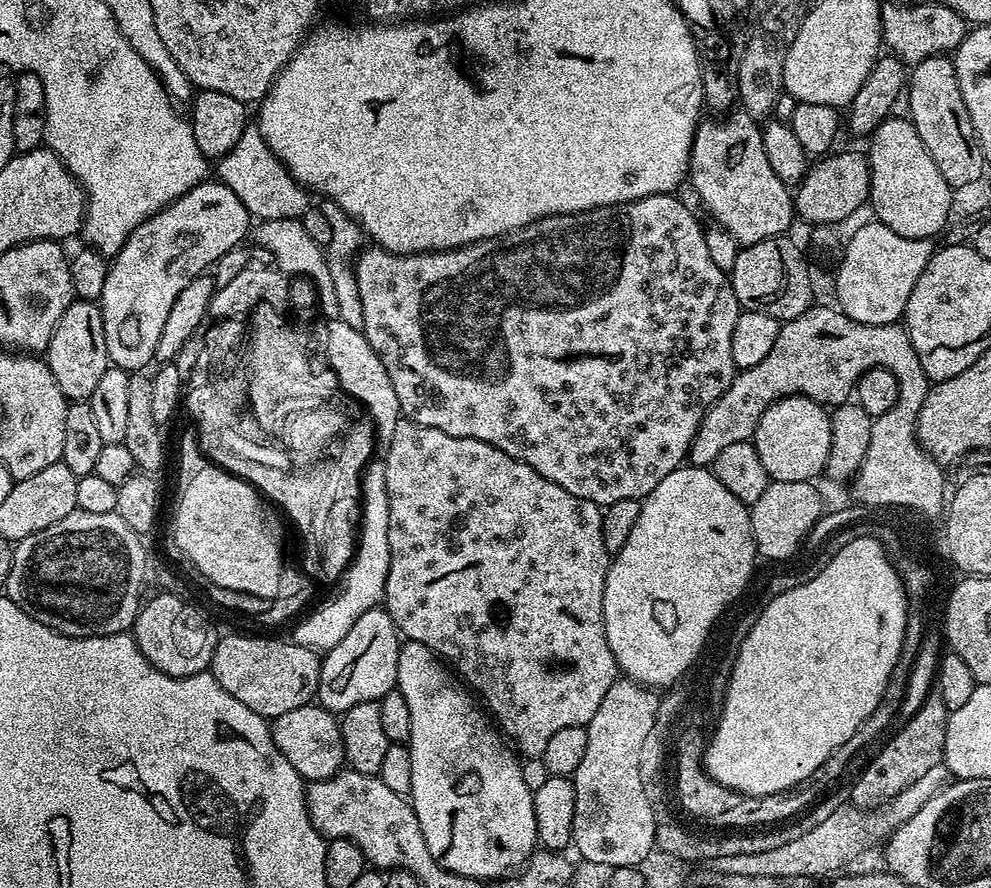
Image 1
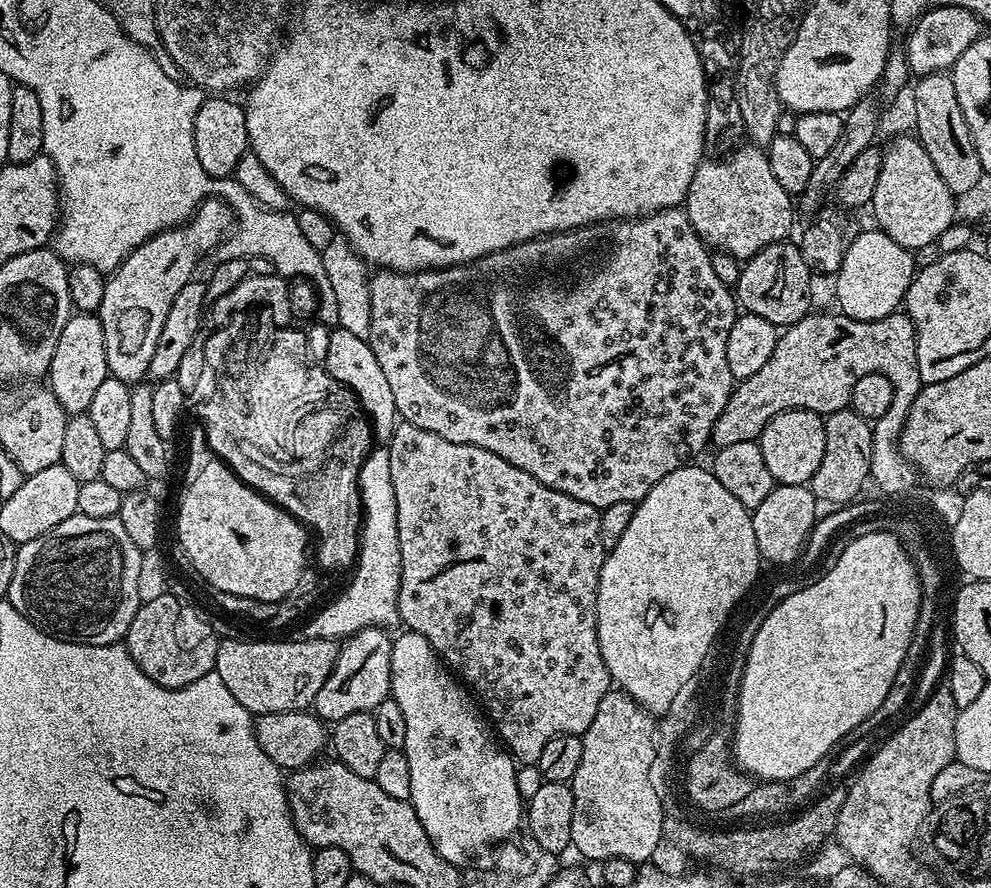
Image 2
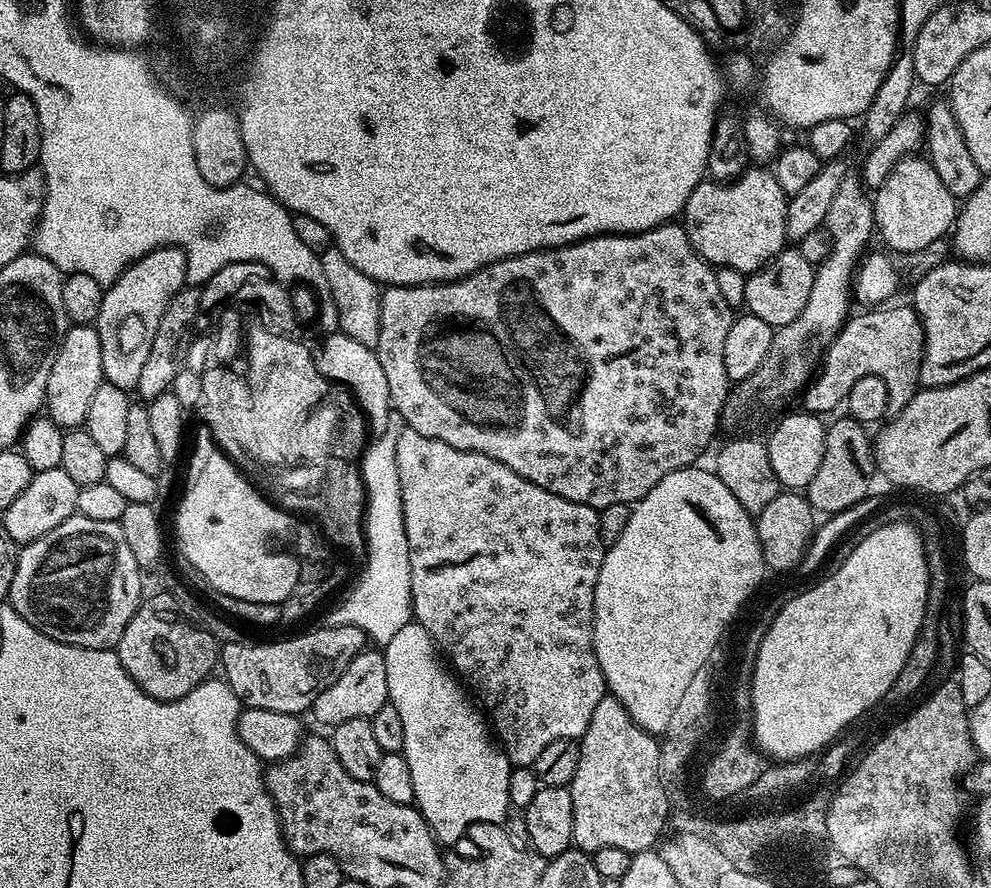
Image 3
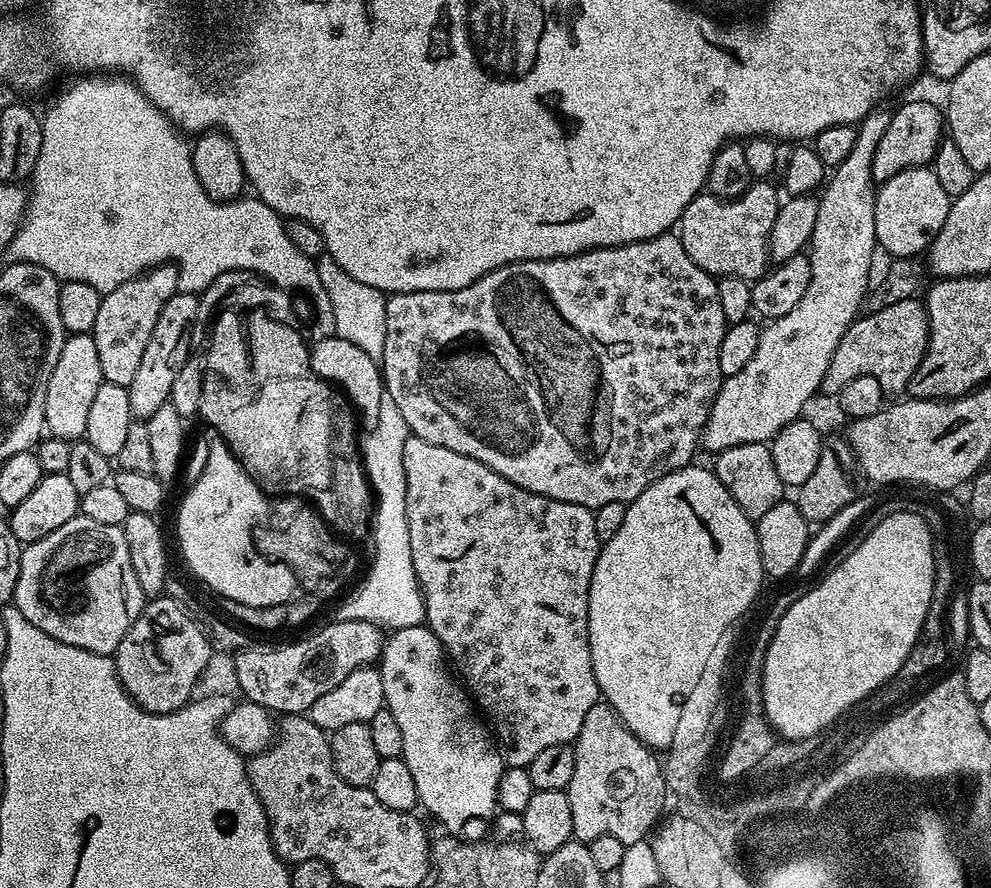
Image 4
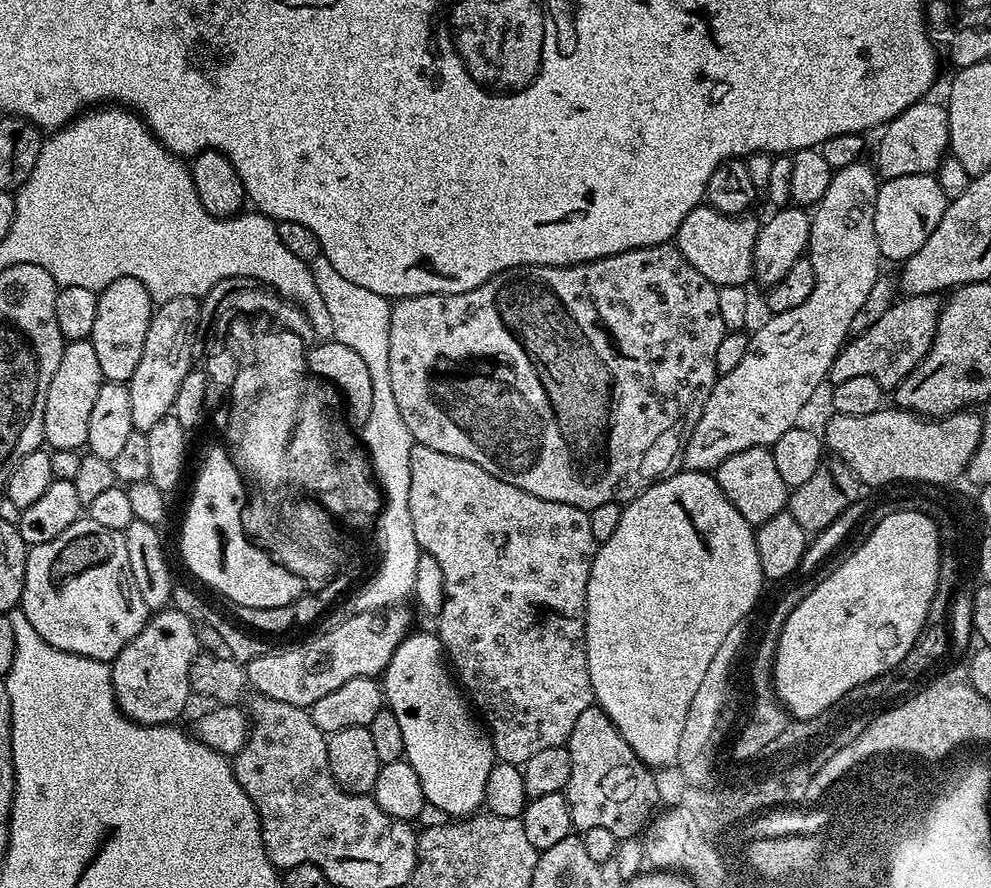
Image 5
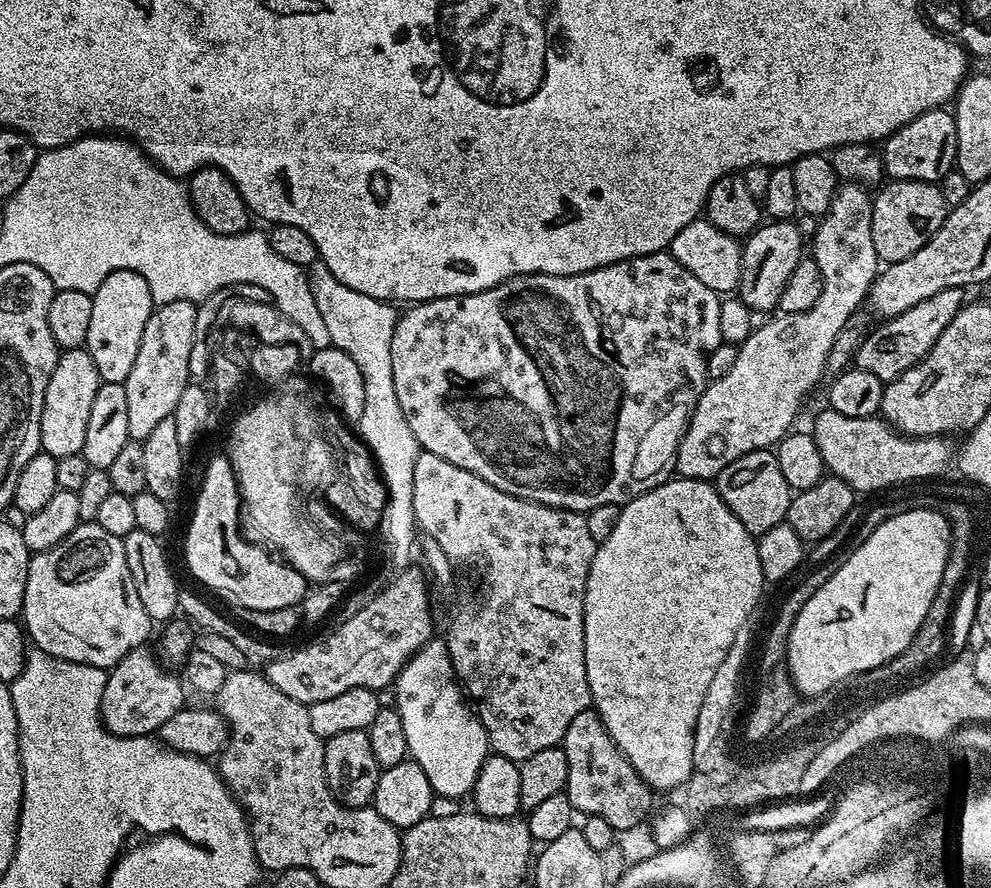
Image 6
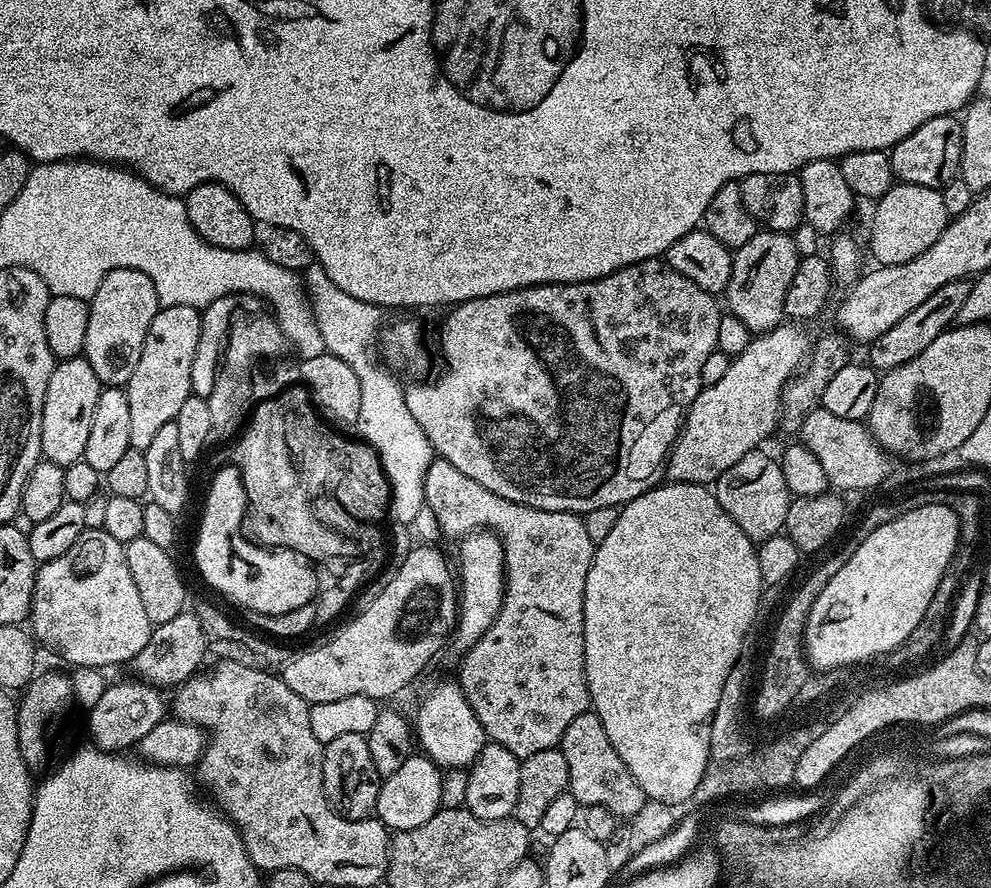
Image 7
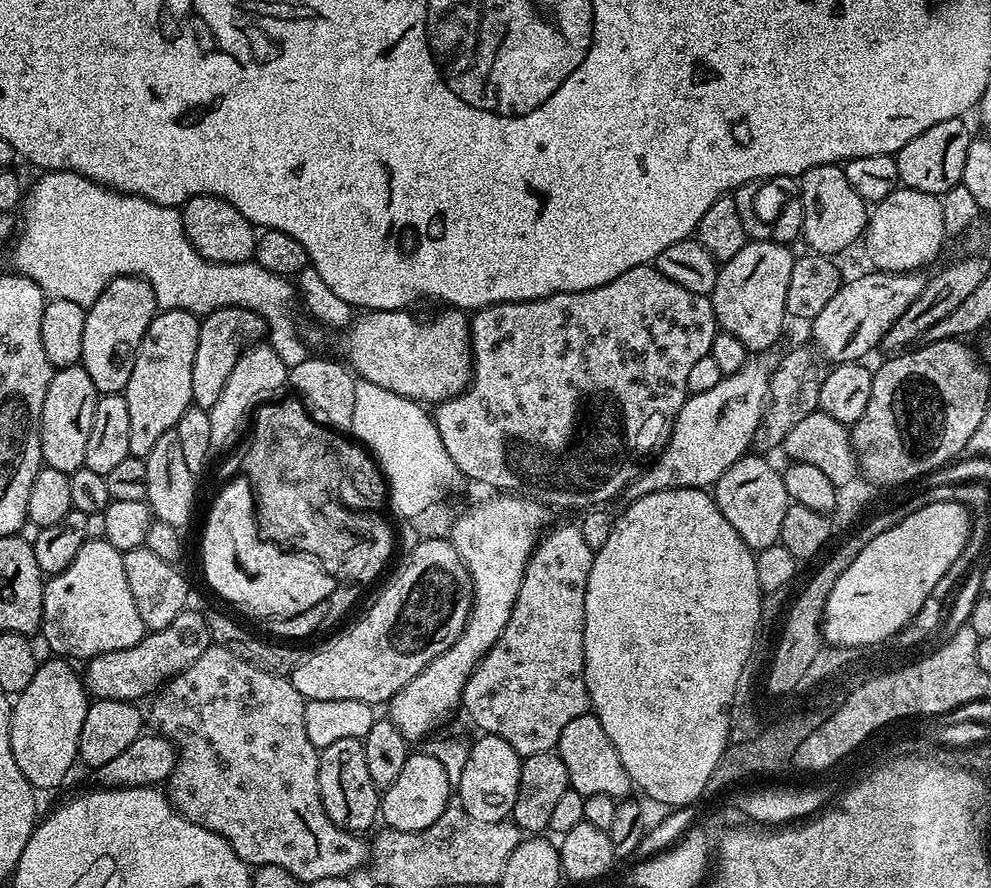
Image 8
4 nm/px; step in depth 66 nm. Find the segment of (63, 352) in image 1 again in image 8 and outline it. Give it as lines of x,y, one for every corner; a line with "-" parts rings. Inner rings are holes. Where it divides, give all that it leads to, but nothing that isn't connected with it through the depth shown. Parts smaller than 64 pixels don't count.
80,364
53,371
46,390
46,402
42,402
40,419
40,449
42,461
47,467
69,474
84,467
86,442
90,438
90,426
94,426
97,399
94,382
90,382
90,374
86,374

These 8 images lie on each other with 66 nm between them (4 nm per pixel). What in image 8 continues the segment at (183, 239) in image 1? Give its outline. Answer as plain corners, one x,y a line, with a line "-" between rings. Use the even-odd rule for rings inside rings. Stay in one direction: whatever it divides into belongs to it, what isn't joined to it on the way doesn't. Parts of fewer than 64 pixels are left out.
119,276
114,278
102,290
102,294
86,310
86,330
82,330
82,354
80,364
90,374
90,382
94,382
97,393
123,393
126,382
130,382
130,370
134,370
134,358
138,354
138,346
156,316
156,295
148,280
140,276

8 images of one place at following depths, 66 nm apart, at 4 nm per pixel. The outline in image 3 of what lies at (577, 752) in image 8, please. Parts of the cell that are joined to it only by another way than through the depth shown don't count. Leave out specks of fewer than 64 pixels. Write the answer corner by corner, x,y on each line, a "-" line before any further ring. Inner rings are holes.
605,694
602,702
598,702
594,714
590,717
590,726
586,726
586,734
578,743
578,770
574,770
574,778
570,785
574,802
574,834
573,845
579,851
594,853
602,850
602,846
618,846
618,850
630,853
647,852
648,849
648,737
652,733
642,730
630,718
626,706
617,696

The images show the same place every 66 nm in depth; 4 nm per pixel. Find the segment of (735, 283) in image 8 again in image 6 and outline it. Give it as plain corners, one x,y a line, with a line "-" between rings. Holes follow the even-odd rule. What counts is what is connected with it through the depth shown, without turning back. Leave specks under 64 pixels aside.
773,220
761,223
755,232
751,232
743,241
740,249
742,254
742,274
738,295
740,301
753,313
771,313
782,298
782,289
790,282
790,274
794,274
794,266
805,259
806,236
792,220

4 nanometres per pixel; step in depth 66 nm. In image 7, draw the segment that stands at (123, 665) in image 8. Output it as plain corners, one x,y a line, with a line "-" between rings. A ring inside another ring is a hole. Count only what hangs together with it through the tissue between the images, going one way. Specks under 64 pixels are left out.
185,610
178,614
178,618
170,618
170,622
155,625
150,642
142,646
130,664
131,667
136,667
136,672
140,675
137,677
143,683
161,690
172,690
197,675
201,671
200,663
208,655
208,639
204,637
202,622
198,622
195,611

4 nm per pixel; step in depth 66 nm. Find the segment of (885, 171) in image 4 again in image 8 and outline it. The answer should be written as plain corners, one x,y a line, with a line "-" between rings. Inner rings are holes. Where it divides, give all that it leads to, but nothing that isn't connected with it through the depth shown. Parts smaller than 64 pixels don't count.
950,118
946,122
938,122
938,126
922,130
918,138
910,138
902,150
894,153
898,162
898,178
903,187
941,197
946,190
960,183
962,166
966,166
966,150
970,150
970,142
974,138
974,132
968,129
966,121
964,118

